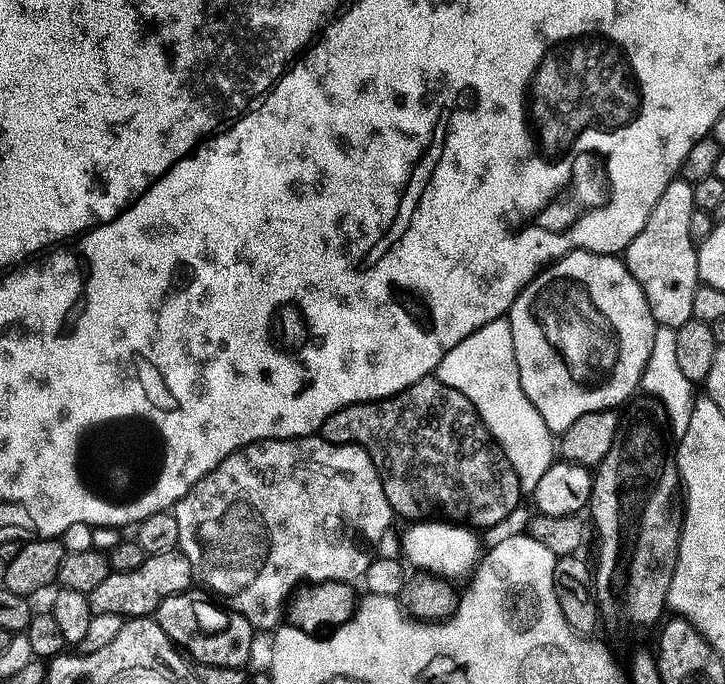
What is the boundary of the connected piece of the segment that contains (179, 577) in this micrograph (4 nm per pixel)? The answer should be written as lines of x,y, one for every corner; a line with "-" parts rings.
179,551
167,552
161,556
150,556
145,559
138,570
129,572
113,572
88,595
93,616
102,614
118,614
128,620
155,617
157,610
166,602
166,598
177,596
179,592
189,591
193,587
192,567
186,557

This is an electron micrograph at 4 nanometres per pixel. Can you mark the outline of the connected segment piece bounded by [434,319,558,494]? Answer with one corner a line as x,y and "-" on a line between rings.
507,319
495,320
475,332
466,342
454,346
437,366
435,379
446,386
466,394
478,410
492,439
499,444
506,458
514,466
520,479
520,491
535,494
538,482
542,482
546,470
558,460
557,437
546,426
542,414
526,398
522,390
522,378
518,374
518,362
514,354
512,328

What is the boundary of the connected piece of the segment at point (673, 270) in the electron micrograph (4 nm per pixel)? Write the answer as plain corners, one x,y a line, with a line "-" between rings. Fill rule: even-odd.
683,178
673,180
670,186
666,186
666,194
662,194
658,206
654,206
650,214
650,222
646,222
646,230
642,230
638,238
634,238
634,242
622,256
630,274
634,274
638,286
642,286
646,294
646,302
650,302
650,310
654,314
657,325
661,328
677,330
693,321
694,294
702,287
700,254
697,244
690,238
690,218
696,211
692,185
686,183

